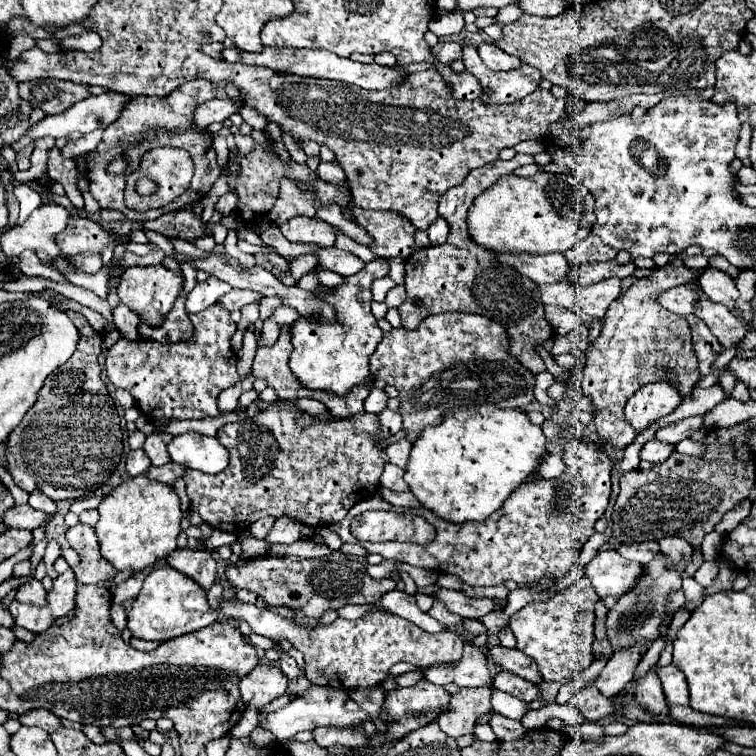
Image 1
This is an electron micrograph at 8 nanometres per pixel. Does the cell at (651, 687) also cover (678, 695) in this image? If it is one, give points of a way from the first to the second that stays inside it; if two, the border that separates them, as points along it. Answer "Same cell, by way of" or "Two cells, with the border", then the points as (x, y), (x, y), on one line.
Two cells, with the border (657, 671), (658, 677), (662, 682), (663, 692), (668, 704)

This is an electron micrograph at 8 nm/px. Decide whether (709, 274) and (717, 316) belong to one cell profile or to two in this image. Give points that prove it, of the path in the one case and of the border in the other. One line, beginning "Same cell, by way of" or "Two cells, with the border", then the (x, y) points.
Two cells, with the border (701, 288), (704, 290), (704, 293), (708, 296), (708, 299), (711, 299), (714, 303), (725, 305), (726, 307), (729, 307), (731, 310)

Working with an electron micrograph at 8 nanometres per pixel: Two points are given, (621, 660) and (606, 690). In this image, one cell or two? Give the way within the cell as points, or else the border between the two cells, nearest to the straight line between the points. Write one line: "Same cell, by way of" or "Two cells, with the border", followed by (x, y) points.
Same cell, by way of (620, 675)

